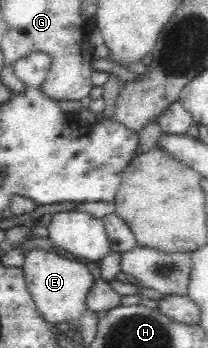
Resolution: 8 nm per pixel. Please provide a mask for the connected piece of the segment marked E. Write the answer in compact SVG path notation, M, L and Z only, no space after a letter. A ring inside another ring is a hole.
M33 249L24 253L22 270L26 286L32 295L37 311L52 324L61 327L75 325L86 308L86 295L95 279L85 261L75 261L59 256L53 250Z

